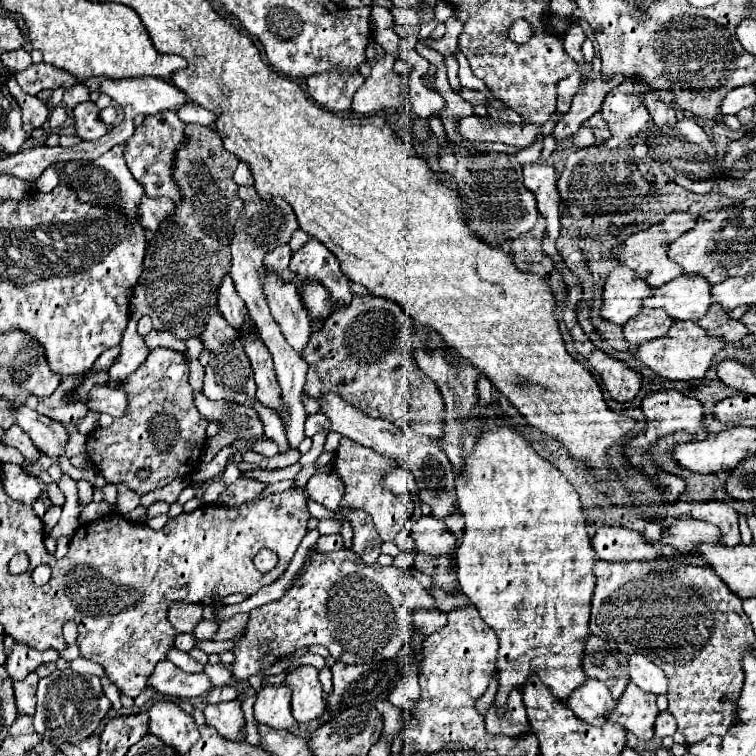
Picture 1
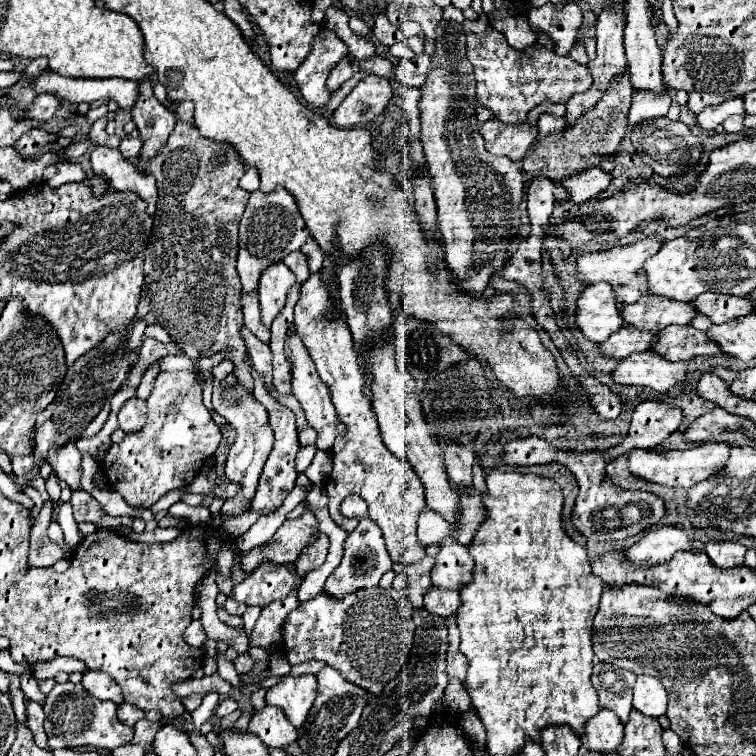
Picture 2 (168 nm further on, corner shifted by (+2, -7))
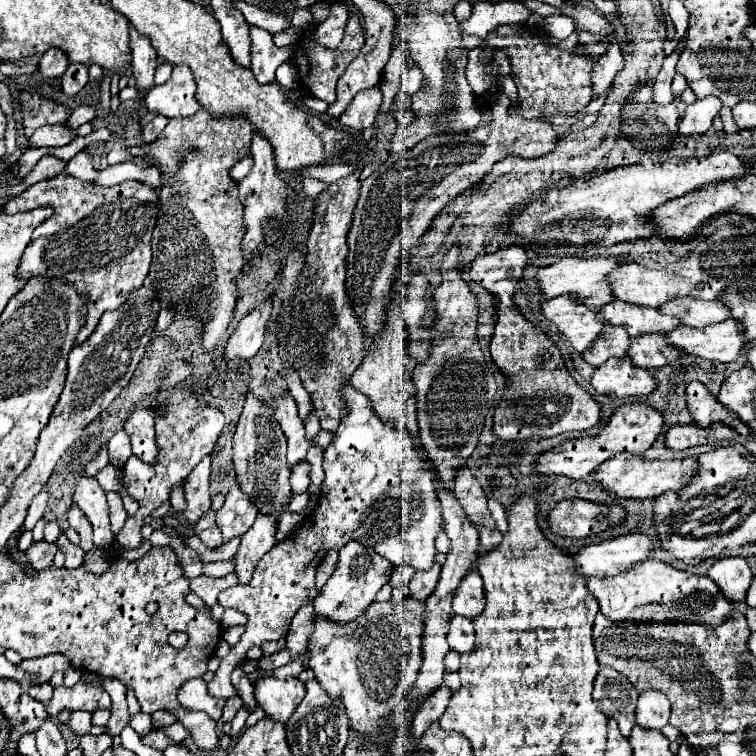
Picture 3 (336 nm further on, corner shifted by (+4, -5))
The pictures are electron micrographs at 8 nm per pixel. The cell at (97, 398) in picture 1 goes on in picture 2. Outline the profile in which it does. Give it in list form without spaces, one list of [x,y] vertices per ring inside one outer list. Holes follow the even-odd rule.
[[[131,398],[119,410],[119,428],[123,432],[127,432],[127,434],[139,432],[145,426],[145,420],[147,420],[147,404],[145,404],[145,400]]]

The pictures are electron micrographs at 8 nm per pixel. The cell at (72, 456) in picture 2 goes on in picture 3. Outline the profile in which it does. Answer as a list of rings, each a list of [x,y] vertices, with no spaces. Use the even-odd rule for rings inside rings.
[[[79,472],[73,500],[93,524],[95,546],[109,548],[113,544],[113,532],[109,528],[109,510],[105,502],[105,490],[97,484],[95,478]]]

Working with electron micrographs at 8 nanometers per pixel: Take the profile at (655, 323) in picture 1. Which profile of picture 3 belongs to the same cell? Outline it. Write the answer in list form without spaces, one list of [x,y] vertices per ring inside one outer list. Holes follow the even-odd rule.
[[[605,326],[591,348],[583,352],[583,358],[595,368],[605,364],[613,356],[623,358],[629,352],[629,340],[631,336],[627,334],[627,330],[623,330],[623,326]]]

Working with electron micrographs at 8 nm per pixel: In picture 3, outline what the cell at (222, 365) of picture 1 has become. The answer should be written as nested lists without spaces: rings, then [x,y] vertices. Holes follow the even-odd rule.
[[[235,482],[227,496],[223,506],[217,510],[217,526],[223,532],[223,542],[229,542],[233,536],[241,536],[251,528],[251,522],[255,522],[257,506],[251,502],[249,494],[241,490],[241,486]]]

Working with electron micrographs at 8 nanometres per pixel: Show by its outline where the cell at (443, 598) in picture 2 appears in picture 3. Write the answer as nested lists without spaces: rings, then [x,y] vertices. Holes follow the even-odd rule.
[[[451,616],[449,618],[449,634],[447,642],[451,650],[457,650],[459,654],[473,650],[475,648],[475,630],[473,630],[473,620],[465,616]]]

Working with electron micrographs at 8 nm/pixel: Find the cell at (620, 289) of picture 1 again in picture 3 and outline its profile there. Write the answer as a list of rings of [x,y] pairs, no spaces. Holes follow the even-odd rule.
[[[563,294],[543,302],[543,314],[555,322],[555,326],[567,336],[575,350],[583,352],[603,330],[603,322],[599,320],[599,310],[591,310],[581,304],[571,294]]]

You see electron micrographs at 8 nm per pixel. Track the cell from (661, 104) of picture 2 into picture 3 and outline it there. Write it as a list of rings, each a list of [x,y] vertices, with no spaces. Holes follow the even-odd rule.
[[[677,38],[679,44],[675,46],[675,50],[665,58],[661,72],[657,74],[657,78],[653,80],[653,102],[659,106],[667,106],[673,102],[673,94],[671,94],[671,80],[675,76],[675,64],[679,60],[681,48],[683,48],[683,38]]]

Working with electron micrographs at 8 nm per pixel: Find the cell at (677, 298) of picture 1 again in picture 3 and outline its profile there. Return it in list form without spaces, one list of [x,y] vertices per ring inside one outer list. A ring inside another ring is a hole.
[[[615,300],[599,310],[599,318],[603,318],[605,324],[621,324],[629,332],[629,336],[641,336],[649,332],[671,332],[681,322],[679,318],[673,318],[669,314],[663,314],[657,308],[627,304],[621,300]]]

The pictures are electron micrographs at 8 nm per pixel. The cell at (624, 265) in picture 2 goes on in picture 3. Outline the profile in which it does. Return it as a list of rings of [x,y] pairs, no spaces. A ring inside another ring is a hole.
[[[567,256],[567,258],[561,258],[559,262],[551,264],[551,266],[545,266],[545,268],[539,268],[537,272],[537,280],[541,284],[541,290],[545,294],[545,298],[555,298],[559,294],[575,294],[579,298],[579,302],[587,304],[591,310],[599,310],[601,306],[609,304],[615,300],[615,294],[611,290],[611,284],[607,280],[609,272],[613,272],[615,268],[627,264],[629,260],[619,256],[619,258],[575,258],[575,256]]]

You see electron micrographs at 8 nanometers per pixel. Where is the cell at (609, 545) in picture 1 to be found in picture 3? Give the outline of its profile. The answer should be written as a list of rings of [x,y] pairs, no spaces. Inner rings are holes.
[[[663,560],[639,562],[639,566],[633,566],[627,574],[617,574],[611,578],[589,578],[587,588],[597,598],[601,612],[613,622],[677,620],[719,626],[727,620],[733,604],[709,576],[697,576],[685,570],[677,570]]]

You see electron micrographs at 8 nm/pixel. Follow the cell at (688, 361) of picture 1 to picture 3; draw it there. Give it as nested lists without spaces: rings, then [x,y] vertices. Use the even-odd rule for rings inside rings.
[[[609,358],[599,366],[591,378],[591,386],[599,394],[609,396],[631,396],[631,394],[649,394],[657,388],[657,378],[625,358]]]

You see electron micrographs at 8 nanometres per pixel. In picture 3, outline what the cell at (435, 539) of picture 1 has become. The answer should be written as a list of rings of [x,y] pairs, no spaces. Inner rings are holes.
[[[471,568],[453,592],[453,612],[473,618],[483,608],[483,584],[479,572]]]

